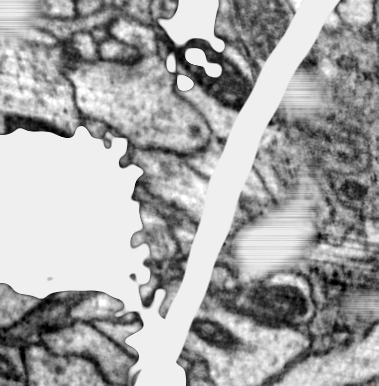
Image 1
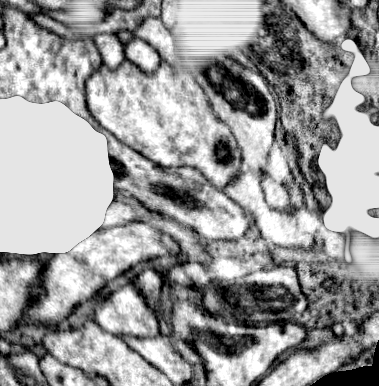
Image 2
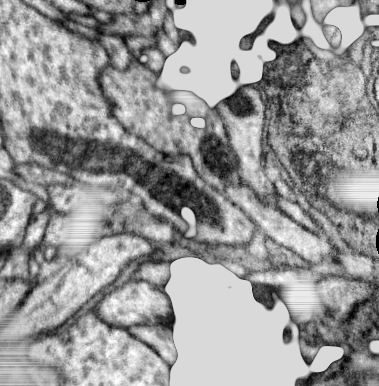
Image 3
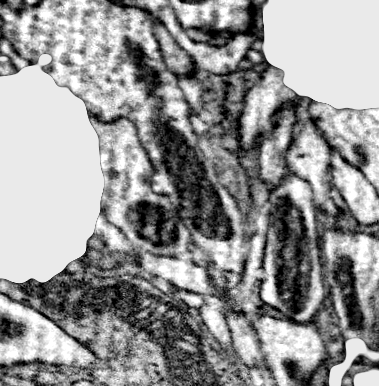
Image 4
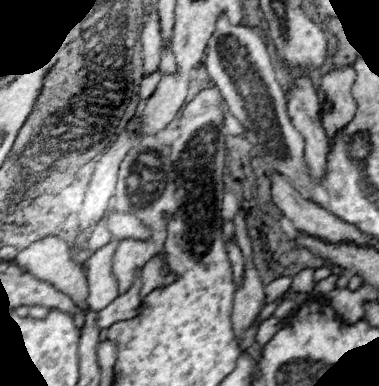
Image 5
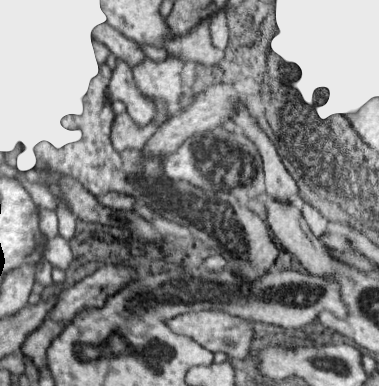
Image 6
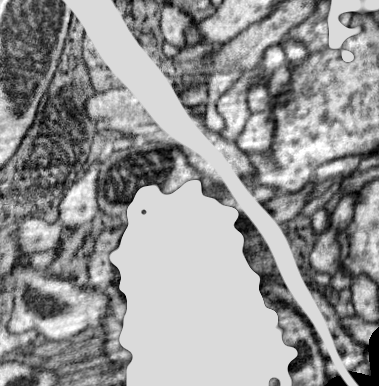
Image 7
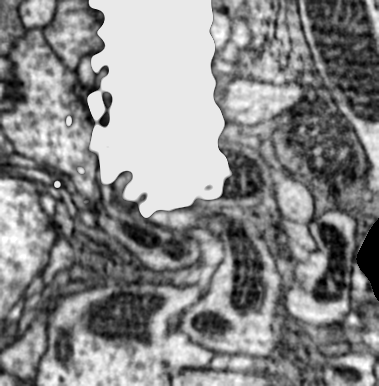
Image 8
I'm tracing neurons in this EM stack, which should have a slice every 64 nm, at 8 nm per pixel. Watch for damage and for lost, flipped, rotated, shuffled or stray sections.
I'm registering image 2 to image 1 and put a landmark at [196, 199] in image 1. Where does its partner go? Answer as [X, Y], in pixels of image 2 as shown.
[210, 211]

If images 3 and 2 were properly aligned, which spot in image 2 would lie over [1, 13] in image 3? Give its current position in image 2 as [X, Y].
[6, 21]

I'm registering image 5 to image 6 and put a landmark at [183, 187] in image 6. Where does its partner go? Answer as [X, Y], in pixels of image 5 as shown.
[186, 195]

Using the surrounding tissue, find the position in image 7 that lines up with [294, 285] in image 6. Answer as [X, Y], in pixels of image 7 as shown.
[68, 296]

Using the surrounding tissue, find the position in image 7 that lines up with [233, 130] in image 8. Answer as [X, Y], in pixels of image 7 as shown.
[118, 137]

